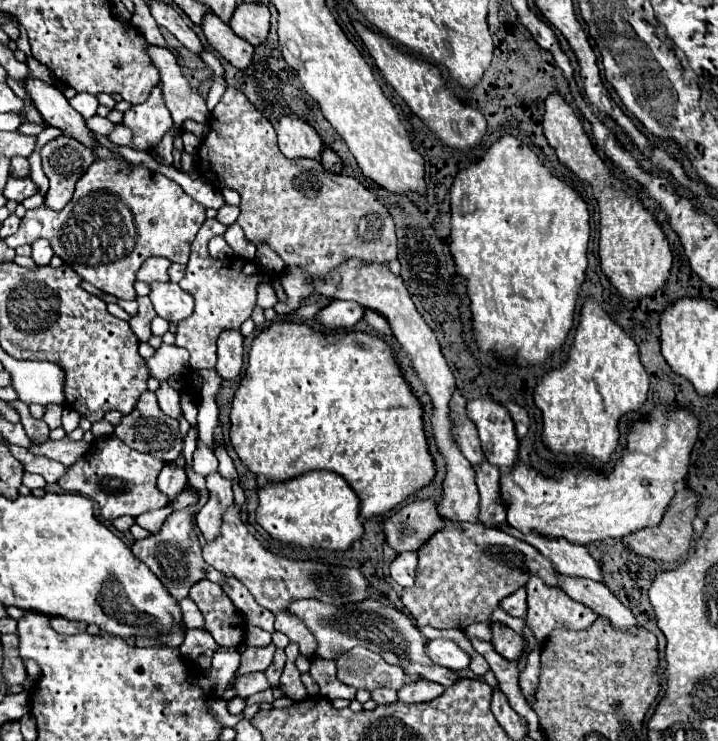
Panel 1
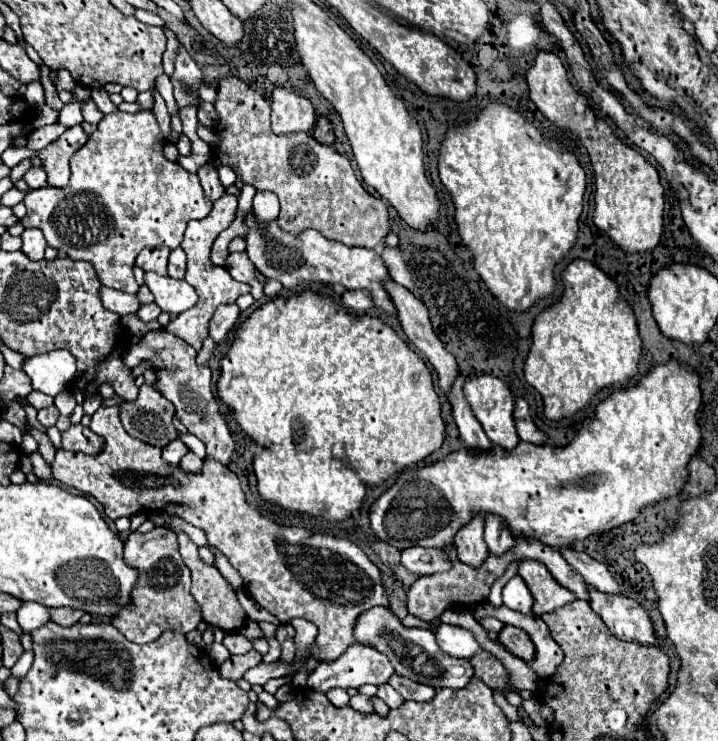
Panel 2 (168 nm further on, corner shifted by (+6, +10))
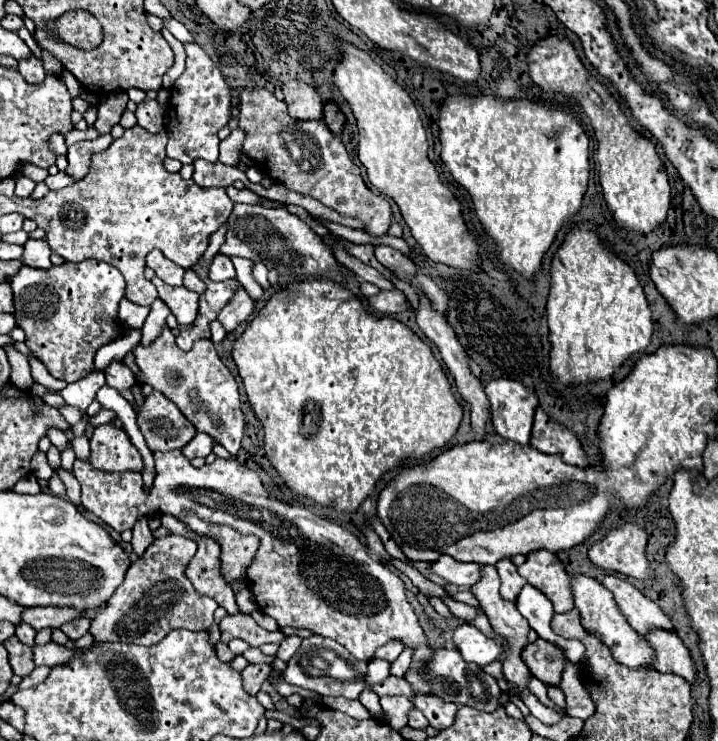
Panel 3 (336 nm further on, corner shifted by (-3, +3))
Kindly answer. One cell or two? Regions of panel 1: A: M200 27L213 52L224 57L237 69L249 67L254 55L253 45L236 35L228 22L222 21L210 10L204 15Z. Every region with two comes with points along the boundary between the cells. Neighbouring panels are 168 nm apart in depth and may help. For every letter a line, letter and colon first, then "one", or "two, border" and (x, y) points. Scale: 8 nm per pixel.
A: one

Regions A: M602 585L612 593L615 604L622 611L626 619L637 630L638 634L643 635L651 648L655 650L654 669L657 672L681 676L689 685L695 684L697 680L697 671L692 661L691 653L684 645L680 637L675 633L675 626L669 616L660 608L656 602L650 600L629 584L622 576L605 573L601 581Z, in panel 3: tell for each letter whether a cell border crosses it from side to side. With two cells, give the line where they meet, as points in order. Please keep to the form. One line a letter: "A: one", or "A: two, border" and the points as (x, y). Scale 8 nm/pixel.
A: two, border (674, 632), (656, 628), (645, 637)

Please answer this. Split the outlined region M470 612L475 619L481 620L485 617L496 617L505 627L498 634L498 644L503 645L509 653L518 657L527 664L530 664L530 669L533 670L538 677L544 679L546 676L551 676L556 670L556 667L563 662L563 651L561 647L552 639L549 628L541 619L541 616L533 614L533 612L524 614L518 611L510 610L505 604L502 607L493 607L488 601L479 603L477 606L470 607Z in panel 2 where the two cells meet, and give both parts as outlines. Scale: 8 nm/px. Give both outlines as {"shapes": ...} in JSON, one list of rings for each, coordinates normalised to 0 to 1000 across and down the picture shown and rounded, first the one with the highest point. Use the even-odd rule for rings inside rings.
{"shapes":[[[[680,811],[655,819],[653,823],[664,837],[675,833],[691,833],[699,841],[714,843],[714,846],[721,846],[721,849],[735,854],[747,876],[747,887],[738,895],[738,903],[749,914],[758,916],[760,912],[767,912],[774,900],[784,893],[784,879],[769,862],[765,848],[753,831],[745,830],[742,826],[730,829],[710,823],[703,815],[691,821],[684,818]]],[[[702,843],[694,856],[694,869],[734,896],[747,887],[747,876],[735,854],[714,843]]]]}

